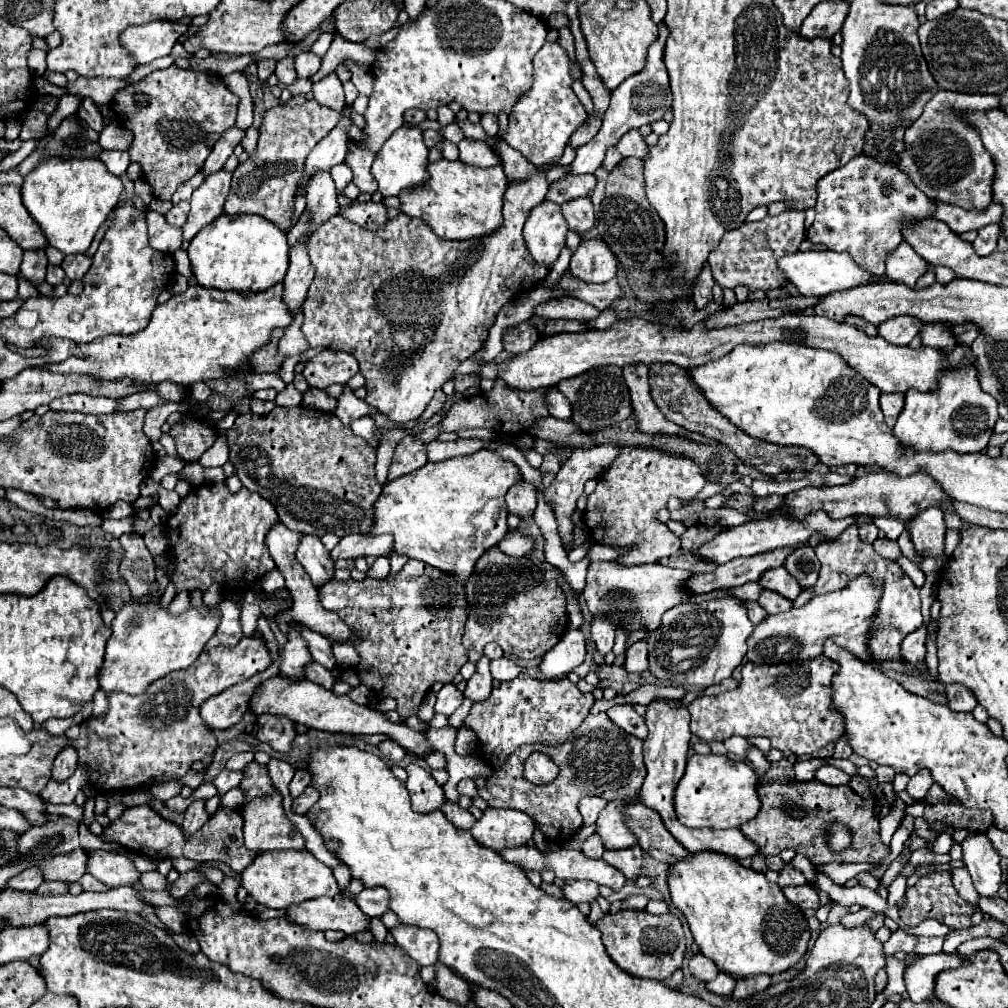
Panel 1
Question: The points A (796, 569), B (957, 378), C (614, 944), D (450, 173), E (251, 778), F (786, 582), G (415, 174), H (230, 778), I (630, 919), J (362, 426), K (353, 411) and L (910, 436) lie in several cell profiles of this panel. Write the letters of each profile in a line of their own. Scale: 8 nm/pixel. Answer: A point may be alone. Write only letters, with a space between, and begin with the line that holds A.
A
B L
C I
D
E
F
G
H
J
K

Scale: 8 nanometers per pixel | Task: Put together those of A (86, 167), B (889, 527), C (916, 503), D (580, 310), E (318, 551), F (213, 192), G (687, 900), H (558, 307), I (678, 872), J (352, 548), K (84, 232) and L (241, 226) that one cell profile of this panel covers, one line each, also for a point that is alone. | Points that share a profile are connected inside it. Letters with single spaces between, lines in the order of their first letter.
A K
B
C
D H
E
F
G I
J
L

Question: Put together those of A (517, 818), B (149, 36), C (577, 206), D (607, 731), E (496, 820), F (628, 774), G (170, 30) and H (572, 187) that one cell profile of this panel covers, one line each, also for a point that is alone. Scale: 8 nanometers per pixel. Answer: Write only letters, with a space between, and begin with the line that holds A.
A E
B G
C
D F
H

